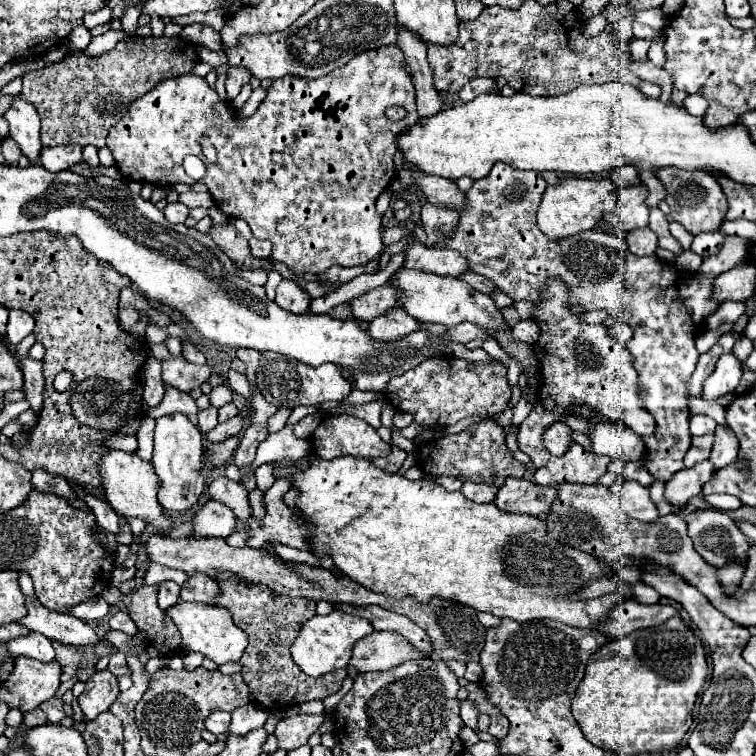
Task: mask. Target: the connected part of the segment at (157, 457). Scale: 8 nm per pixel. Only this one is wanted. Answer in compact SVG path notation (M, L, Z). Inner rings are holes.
M169 414L157 418L155 428L155 452L153 452L153 468L161 478L161 488L157 492L157 500L163 510L189 510L203 492L203 474L201 474L201 458L203 458L203 434L185 414Z

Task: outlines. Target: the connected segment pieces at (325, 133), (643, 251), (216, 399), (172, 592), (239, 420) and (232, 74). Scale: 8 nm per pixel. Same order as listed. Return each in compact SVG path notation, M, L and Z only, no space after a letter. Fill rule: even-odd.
M383 46L357 54L345 66L315 80L291 74L273 80L267 88L267 98L257 112L245 120L237 118L237 110L229 102L223 102L203 76L185 74L169 78L127 108L127 114L107 134L107 148L115 158L117 170L125 178L163 188L179 182L193 184L183 170L183 158L187 154L199 156L207 166L207 174L201 182L215 200L221 200L219 210L223 214L245 220L255 238L273 244L273 258L287 264L293 272L319 274L333 264L365 264L381 254L381 222L375 202L397 176L393 162L397 136L417 120L415 88L403 52L397 46ZM387 106L403 106L407 116L401 122L391 122L385 118ZM201 136L211 138L217 150L215 164L207 162L201 154Z
M647 220L647 226L629 232L627 242L629 242L629 252L633 252L635 256L651 256L657 248L657 234L653 234Z
M219 384L219 386L215 386L215 388L211 390L209 400L211 400L211 406L221 408L223 404L227 404L227 402L233 400L233 392L231 392L231 388L229 388L227 384Z
M175 582L159 584L159 608L167 610L179 602L179 586Z
M235 416L235 418L231 418L231 420L223 422L223 424L217 424L211 432L207 432L207 440L209 442L223 442L227 438L237 436L241 432L241 428L243 428L243 422L245 422L243 416Z
M229 68L227 70L227 80L225 80L225 86L227 86L227 98L229 100L235 100L235 96L241 92L241 86L247 84L251 78L251 74L247 70L241 70L241 68Z

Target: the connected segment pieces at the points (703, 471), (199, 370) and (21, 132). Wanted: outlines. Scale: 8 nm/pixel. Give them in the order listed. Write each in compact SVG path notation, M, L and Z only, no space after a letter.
M699 462L693 466L693 470L681 470L677 472L669 482L665 482L665 500L675 506L677 510L683 510L687 502L701 492L703 484L713 476L713 466L707 462Z
M149 344L149 352L153 358L161 360L163 382L171 384L183 392L191 392L193 388L201 386L213 370L213 366L209 366L209 364L195 366L195 364L189 364L185 358L171 356L165 344Z
M13 98L9 110L5 112L5 120L11 126L9 136L19 144L21 152L35 162L39 158L41 140L39 140L39 118L33 104L25 102L23 98Z

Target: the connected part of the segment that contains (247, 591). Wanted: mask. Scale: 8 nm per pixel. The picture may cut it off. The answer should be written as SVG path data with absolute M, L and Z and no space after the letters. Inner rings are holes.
M217 572L215 574L215 582L219 584L221 588L221 594L213 600L213 604L217 606L223 606L227 608L231 614L233 614L233 622L243 630L247 632L249 636L249 646L245 648L245 654L241 656L241 664L243 664L243 678L247 682L247 686L251 688L251 700L253 704L265 708L265 710L271 710L271 712L277 712L277 710L285 710L289 706L297 706L297 704L303 704L307 700L323 700L335 692L341 690L341 682L345 680L347 676L347 670L335 670L333 674L323 674L321 678L309 678L307 674L303 674L299 670L299 666L291 660L291 654L289 654L289 646L291 646L291 640L285 636L285 634L293 634L293 632L285 632L285 628L301 628L303 622L307 622L309 618L315 616L315 600L311 598L289 598L289 596L279 596L279 594L273 594L267 586L261 586L261 584L249 584L245 586L239 578L235 576L229 576L229 578L221 578L221 574Z

